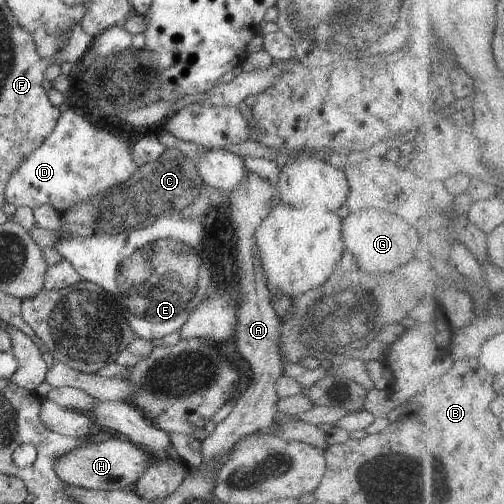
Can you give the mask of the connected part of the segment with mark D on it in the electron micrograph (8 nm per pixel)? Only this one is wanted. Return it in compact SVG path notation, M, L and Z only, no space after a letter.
M68 108L59 116L52 134L34 152L30 152L20 162L20 166L12 172L9 183L4 189L4 201L14 204L16 207L27 206L28 208L50 204L56 211L64 210L66 212L66 210L70 210L73 201L100 194L100 192L128 180L136 172L139 166L134 162L129 146L130 144L123 137L98 128L95 119L84 116L83 110Z

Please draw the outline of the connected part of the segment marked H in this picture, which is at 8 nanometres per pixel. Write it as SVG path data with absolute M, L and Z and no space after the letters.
M112 438L74 448L64 456L56 458L54 472L64 484L73 487L103 491L128 491L133 489L135 482L146 472L146 468L155 458L154 455L146 452L142 446L136 446L128 440L123 442Z

